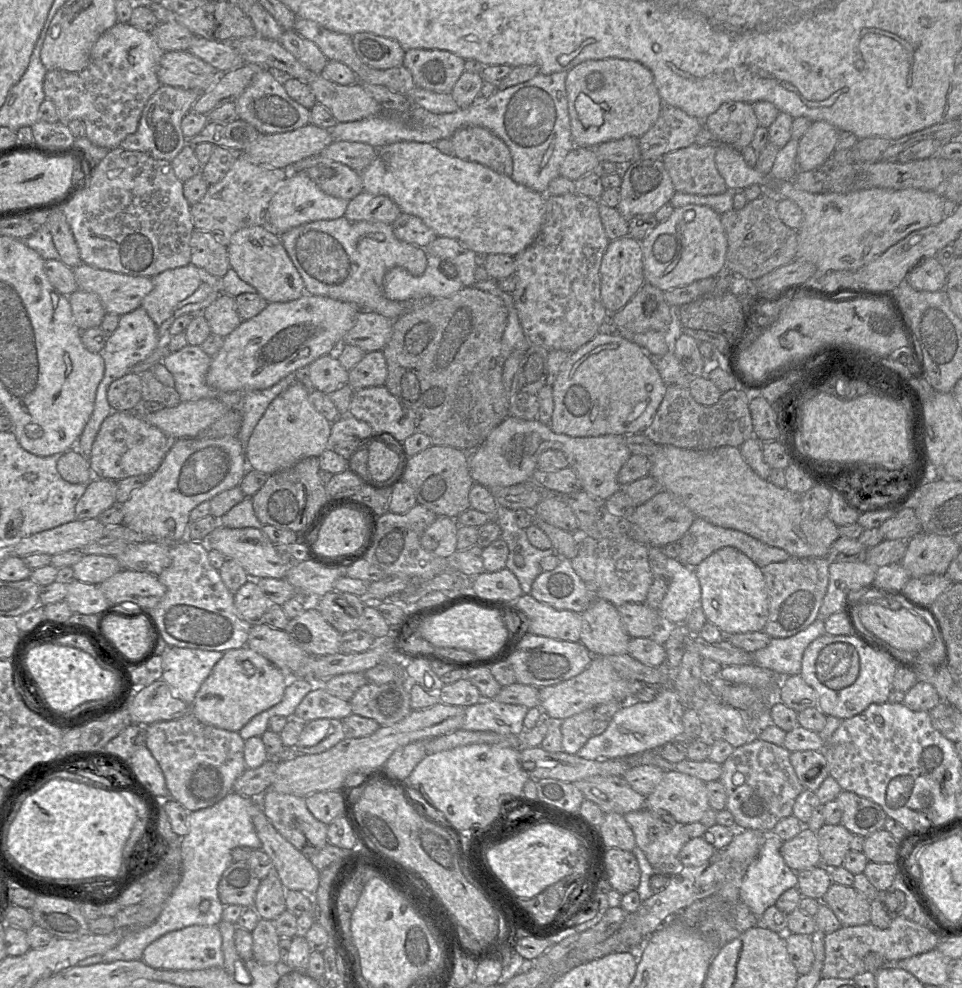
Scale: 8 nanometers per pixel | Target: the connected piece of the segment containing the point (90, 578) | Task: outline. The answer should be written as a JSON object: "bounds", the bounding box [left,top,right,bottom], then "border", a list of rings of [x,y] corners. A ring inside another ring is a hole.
{"bounds":[72,555,122,585],"border":[[[83,555],[82,559],[72,566],[72,569],[75,580],[99,585],[122,568],[114,556]]]}

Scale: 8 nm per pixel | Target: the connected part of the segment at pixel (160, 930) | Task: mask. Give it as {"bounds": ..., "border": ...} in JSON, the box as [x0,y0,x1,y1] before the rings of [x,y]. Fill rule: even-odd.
{"bounds":[102,791,262,963],"border":[[[231,791],[215,805],[189,813],[188,833],[180,839],[183,875],[179,884],[165,902],[157,920],[149,926],[127,931],[116,947],[102,955],[102,963],[141,960],[144,949],[169,932],[189,926],[219,925],[224,904],[218,895],[218,884],[225,870],[233,863],[232,850],[237,847],[262,848],[250,816],[250,807],[254,802],[259,800]],[[203,900],[209,900],[211,903],[207,913],[199,910]]]}

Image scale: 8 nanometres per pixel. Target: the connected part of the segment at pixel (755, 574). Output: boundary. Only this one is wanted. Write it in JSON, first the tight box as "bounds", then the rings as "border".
{"bounds":[694,546,769,635],"border":[[[725,546],[705,558],[694,571],[701,587],[701,606],[707,621],[715,624],[724,635],[763,631],[768,620],[769,597],[762,569],[740,550]]]}

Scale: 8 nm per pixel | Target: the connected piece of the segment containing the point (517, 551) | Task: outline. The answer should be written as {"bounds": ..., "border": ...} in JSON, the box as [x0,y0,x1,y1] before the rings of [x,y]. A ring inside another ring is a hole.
{"bounds":[494,506,556,595],"border":[[[498,506],[494,520],[500,526],[501,539],[506,542],[509,549],[506,568],[519,581],[523,594],[530,595],[533,581],[542,573],[540,561],[556,553],[552,548],[540,550],[529,542],[526,531],[516,523],[515,511]]]}

